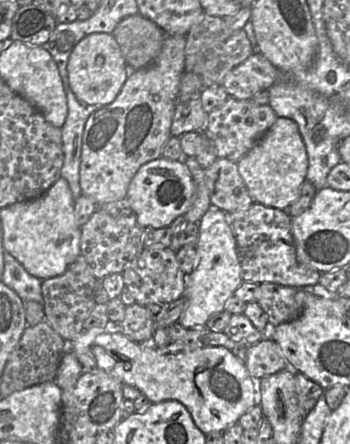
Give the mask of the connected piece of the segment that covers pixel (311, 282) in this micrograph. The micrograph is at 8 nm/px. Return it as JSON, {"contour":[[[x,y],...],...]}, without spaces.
{"contour":[[[254,202],[247,210],[227,213],[235,236],[242,278],[256,284],[276,283],[287,287],[315,286],[321,272],[299,261],[292,235],[292,218],[285,210]]]}

